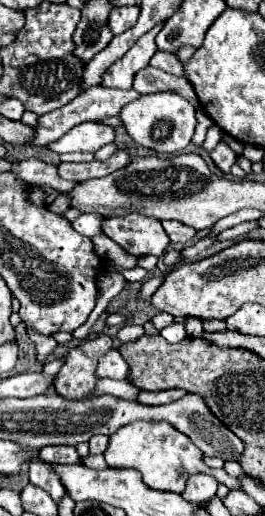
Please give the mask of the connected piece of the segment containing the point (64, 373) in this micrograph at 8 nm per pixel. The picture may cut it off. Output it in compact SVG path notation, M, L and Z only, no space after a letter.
M100 334L96 338L84 340L84 344L68 348L62 356L64 364L54 380L56 392L66 400L92 400L96 398L94 390L98 384L96 366L104 352L114 348L114 338Z

